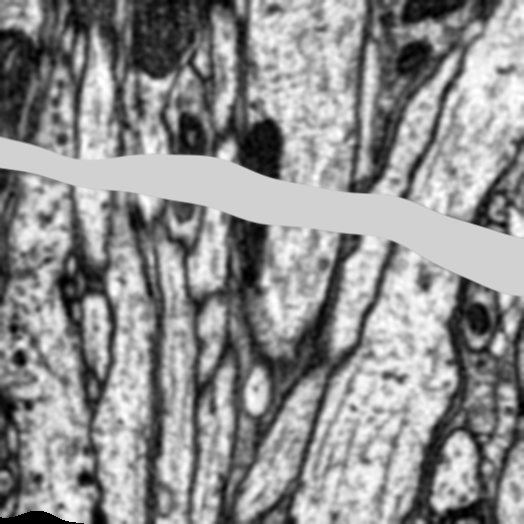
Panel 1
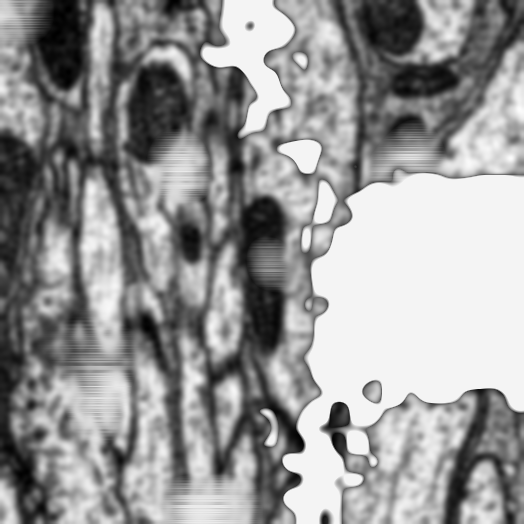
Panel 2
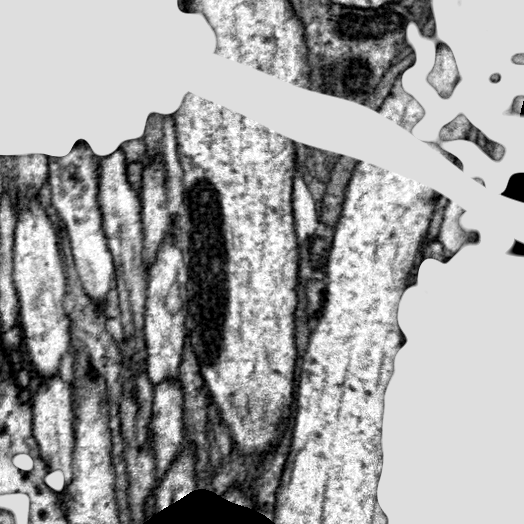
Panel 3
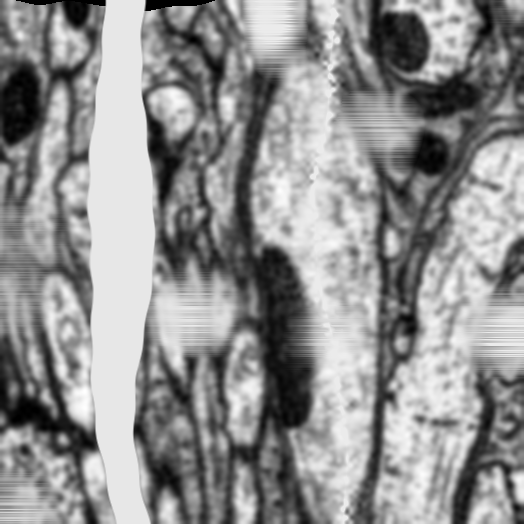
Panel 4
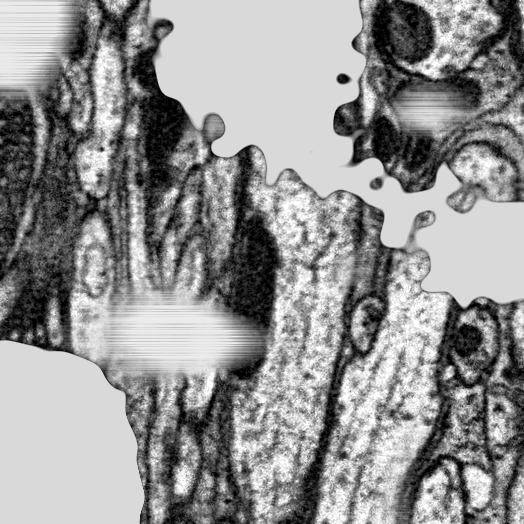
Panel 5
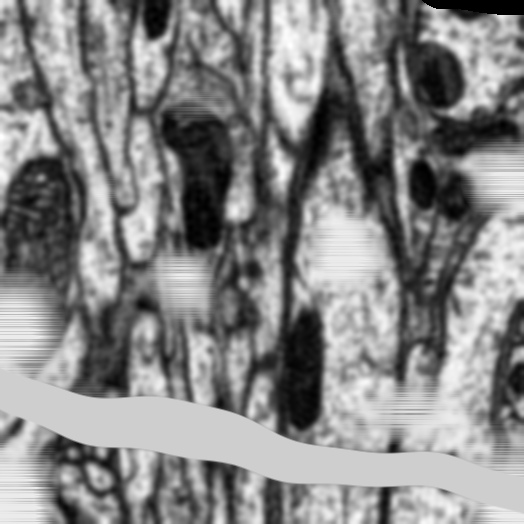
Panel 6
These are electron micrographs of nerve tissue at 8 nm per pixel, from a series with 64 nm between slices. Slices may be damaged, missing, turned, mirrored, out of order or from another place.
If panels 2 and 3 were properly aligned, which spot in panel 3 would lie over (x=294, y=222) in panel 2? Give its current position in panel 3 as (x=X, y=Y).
(x=233, y=197)

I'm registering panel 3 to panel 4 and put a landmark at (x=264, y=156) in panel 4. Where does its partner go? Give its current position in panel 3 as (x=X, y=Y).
(x=190, y=104)

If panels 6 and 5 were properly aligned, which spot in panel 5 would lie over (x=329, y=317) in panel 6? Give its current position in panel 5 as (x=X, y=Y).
(x=282, y=255)

